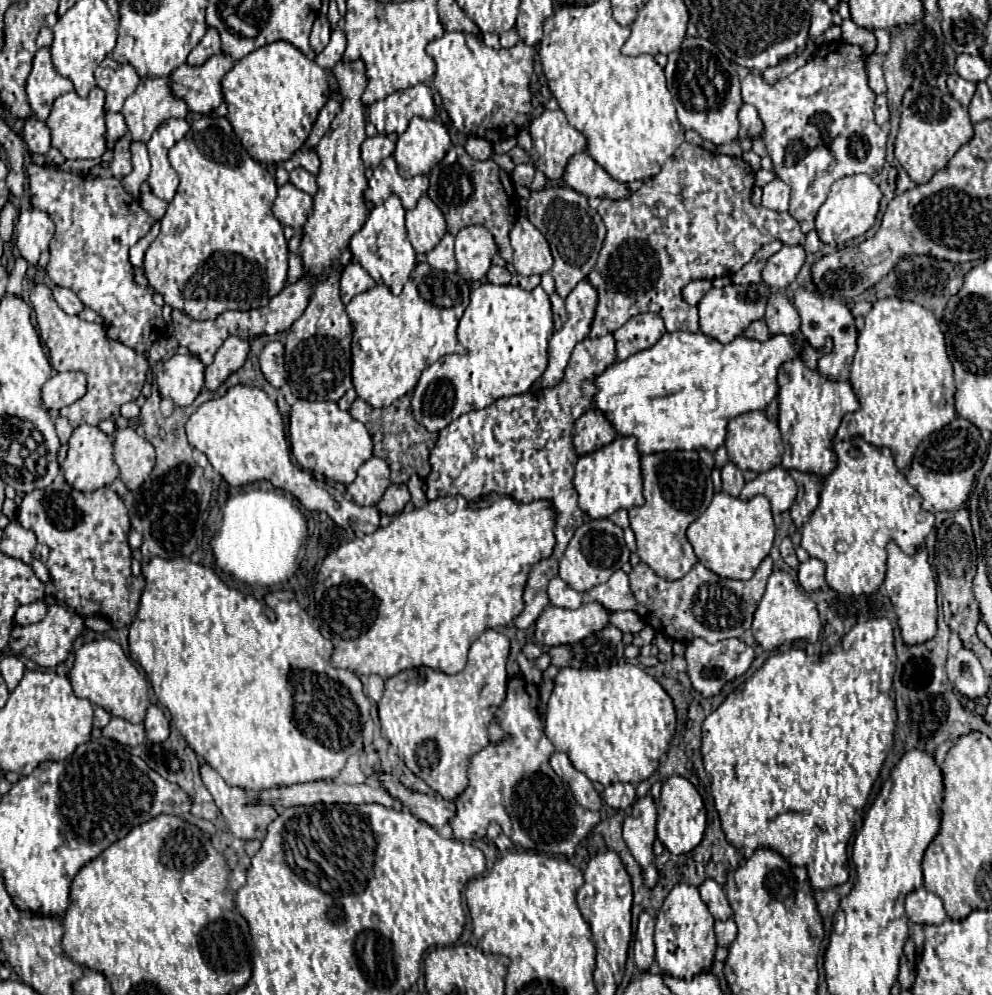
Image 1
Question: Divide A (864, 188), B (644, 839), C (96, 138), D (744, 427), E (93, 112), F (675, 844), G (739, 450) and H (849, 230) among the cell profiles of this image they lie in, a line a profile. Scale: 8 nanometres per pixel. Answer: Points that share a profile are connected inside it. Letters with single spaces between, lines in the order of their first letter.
A H
B
C E
D G
F

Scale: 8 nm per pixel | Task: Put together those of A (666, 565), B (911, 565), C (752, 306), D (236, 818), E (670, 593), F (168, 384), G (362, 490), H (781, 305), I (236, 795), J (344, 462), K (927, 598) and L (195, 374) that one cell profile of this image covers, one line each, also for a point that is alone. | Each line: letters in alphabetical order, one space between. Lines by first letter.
A
B K
C
D I
E
F L
G
H
J

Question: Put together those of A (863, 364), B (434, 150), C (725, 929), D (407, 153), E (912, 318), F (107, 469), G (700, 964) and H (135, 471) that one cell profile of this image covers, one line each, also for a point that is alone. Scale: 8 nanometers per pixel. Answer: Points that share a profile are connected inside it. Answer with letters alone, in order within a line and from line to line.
A E
B D
C
F
G
H

